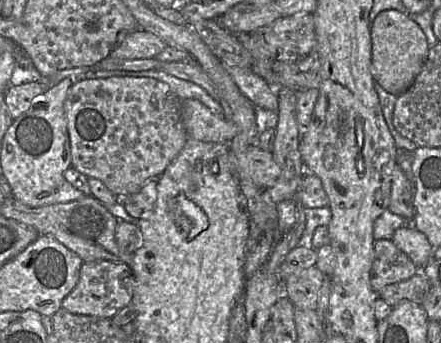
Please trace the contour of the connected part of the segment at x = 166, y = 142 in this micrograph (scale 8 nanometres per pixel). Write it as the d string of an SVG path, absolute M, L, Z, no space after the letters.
M113 76L75 81L64 103L71 166L86 177L102 181L118 200L138 193L147 180L157 179L164 172L189 138L183 123L182 103L168 84L155 78Z

